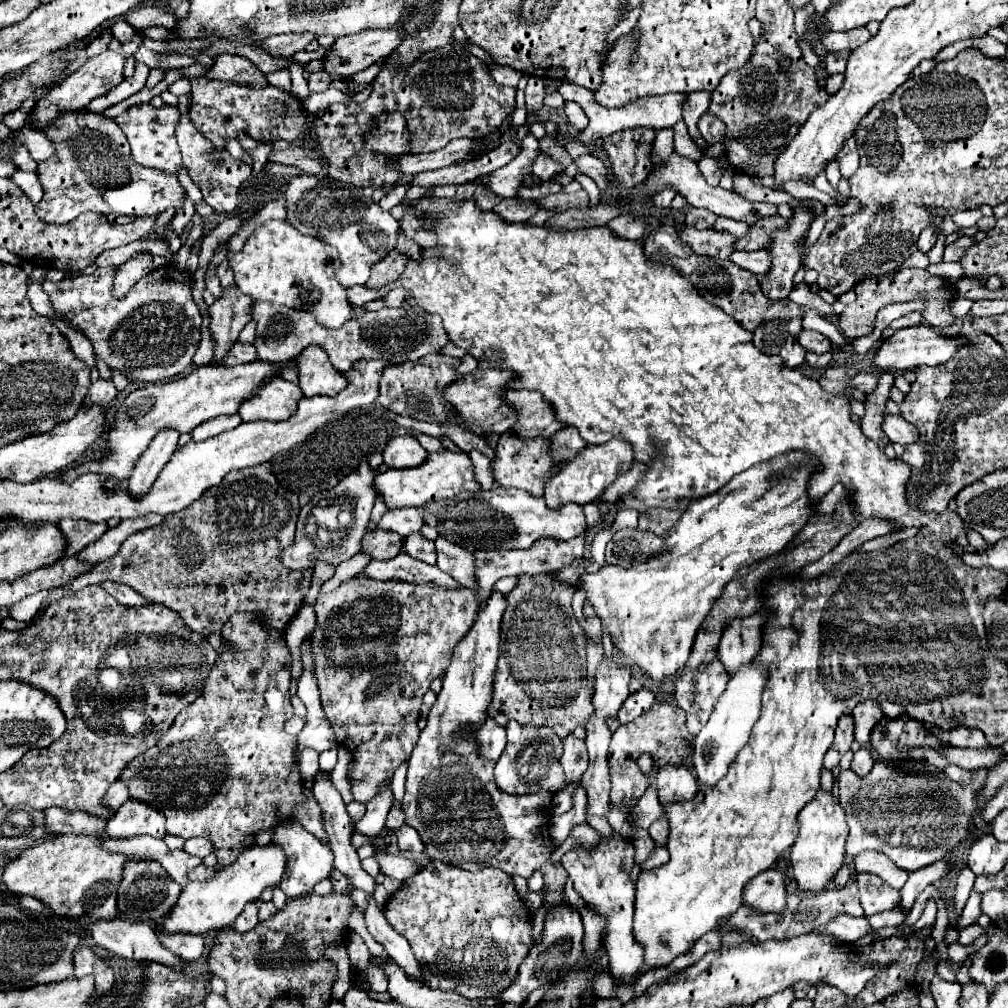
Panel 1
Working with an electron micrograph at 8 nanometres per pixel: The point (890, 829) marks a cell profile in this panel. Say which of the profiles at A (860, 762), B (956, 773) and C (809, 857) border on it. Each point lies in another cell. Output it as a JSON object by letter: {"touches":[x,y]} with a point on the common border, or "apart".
{"A":{"touches":[866,773]},"B":{"touches":[956,780]},"C":{"touches":[846,821]}}

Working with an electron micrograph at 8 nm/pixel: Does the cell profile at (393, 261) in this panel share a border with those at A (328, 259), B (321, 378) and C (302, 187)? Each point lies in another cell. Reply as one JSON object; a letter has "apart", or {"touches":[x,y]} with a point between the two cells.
{"A":"apart","B":"apart","C":{"touches":[375,263]}}

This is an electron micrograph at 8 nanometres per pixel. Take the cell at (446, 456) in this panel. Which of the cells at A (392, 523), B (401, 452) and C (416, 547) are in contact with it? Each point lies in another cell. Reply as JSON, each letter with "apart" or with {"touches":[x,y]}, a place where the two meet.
{"A":{"touches":[403,507]},"B":{"touches":[410,467]},"C":"apart"}

